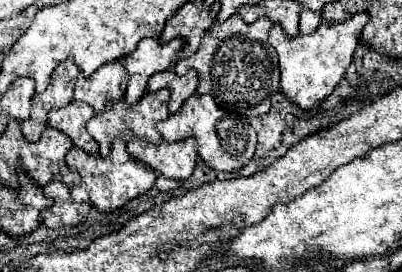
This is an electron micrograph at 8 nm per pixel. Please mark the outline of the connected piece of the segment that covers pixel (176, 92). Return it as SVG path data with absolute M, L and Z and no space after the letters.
M190 69L186 75L176 75L174 71L164 71L158 75L150 77L148 83L148 91L158 91L162 87L170 89L170 101L168 101L168 109L170 113L176 113L178 107L196 91L198 85L198 75L194 69Z

